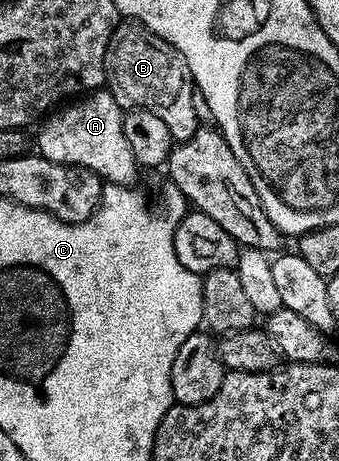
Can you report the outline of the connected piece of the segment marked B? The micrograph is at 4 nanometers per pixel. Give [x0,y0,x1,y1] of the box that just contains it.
[105,22,199,141]

